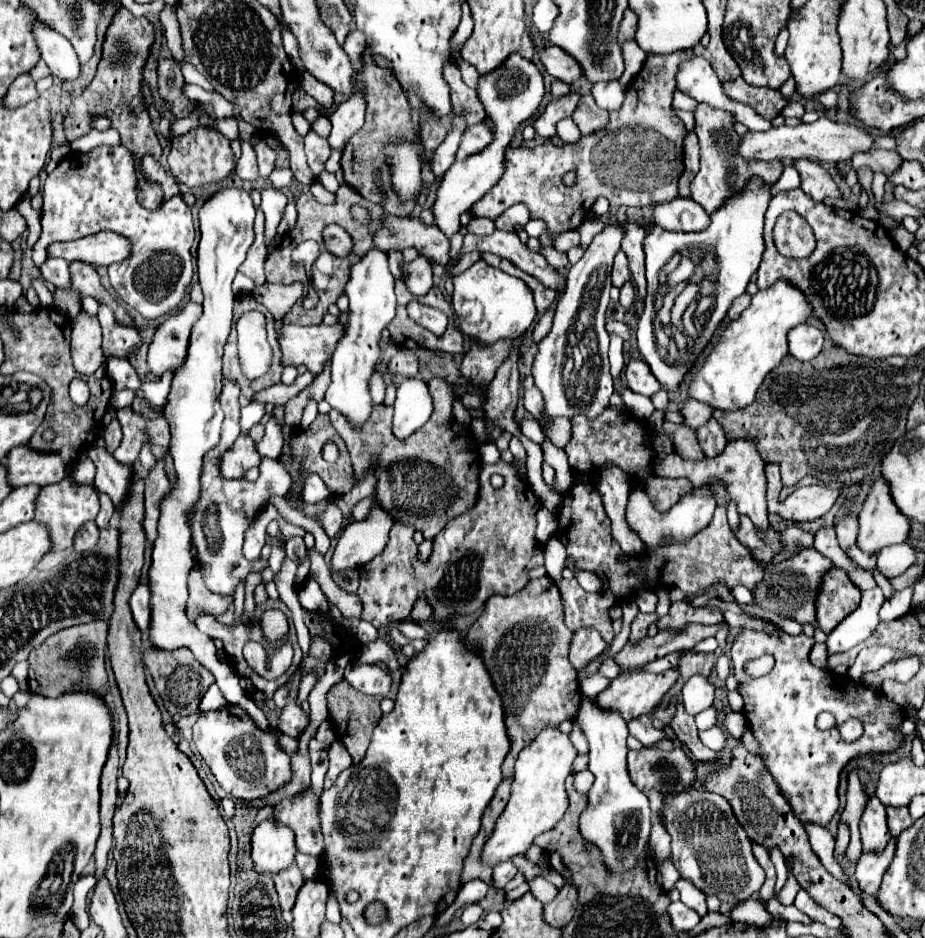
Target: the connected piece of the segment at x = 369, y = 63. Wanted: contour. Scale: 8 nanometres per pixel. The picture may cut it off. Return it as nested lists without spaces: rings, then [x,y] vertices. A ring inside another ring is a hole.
[[[367,48],[361,54],[361,68],[355,72],[355,80],[353,80],[353,92],[365,92],[365,102],[367,102],[367,114],[365,114],[365,124],[363,128],[351,136],[351,140],[345,144],[343,148],[343,158],[341,158],[341,166],[343,166],[343,176],[345,182],[355,188],[365,200],[375,202],[377,204],[377,184],[375,184],[375,174],[381,176],[383,188],[385,188],[385,200],[383,200],[383,208],[391,214],[395,214],[395,208],[399,210],[399,216],[407,216],[415,202],[407,202],[407,204],[399,204],[399,198],[395,196],[393,190],[387,192],[385,180],[389,180],[389,170],[383,156],[383,146],[387,142],[391,142],[393,138],[413,138],[415,136],[415,126],[413,126],[413,116],[411,116],[411,108],[407,102],[407,96],[401,88],[401,84],[397,82],[395,74],[389,68],[379,68],[373,60],[373,52]]]

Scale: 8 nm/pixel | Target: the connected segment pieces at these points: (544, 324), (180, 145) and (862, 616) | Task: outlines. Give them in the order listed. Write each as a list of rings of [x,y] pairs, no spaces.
[[[549,308],[549,310],[541,316],[541,320],[537,322],[537,326],[533,328],[531,338],[533,338],[535,344],[537,344],[537,342],[551,330],[551,320],[553,320],[553,316],[555,316],[555,308]]]
[[[193,128],[187,134],[173,138],[171,154],[167,160],[171,174],[187,188],[221,182],[233,172],[233,150],[229,146],[229,140],[213,128]]]
[[[873,588],[863,592],[861,604],[859,608],[847,616],[829,636],[827,636],[827,648],[829,654],[837,654],[837,652],[847,652],[851,648],[855,648],[857,644],[861,644],[867,636],[873,634],[873,630],[879,624],[877,612],[883,604],[883,592],[881,588]]]

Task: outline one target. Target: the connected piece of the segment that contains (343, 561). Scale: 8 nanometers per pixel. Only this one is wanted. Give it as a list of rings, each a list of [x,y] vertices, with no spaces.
[[[373,504],[365,520],[353,522],[341,532],[333,554],[333,570],[361,568],[373,560],[387,546],[387,536],[393,524],[395,520],[391,520],[379,504]]]

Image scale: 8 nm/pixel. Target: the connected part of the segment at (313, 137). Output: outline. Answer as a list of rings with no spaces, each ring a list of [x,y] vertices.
[[[309,130],[309,134],[305,136],[305,154],[307,154],[307,162],[309,162],[309,168],[313,170],[315,178],[323,172],[325,168],[325,162],[329,160],[331,156],[331,148],[329,148],[329,142],[327,138],[319,136],[317,132]]]

